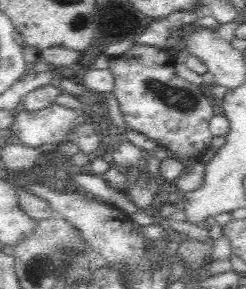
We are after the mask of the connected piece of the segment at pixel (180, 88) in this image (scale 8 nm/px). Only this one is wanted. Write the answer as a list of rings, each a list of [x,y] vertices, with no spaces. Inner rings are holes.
[[[134,44],[125,53],[109,57],[108,70],[114,83],[111,92],[119,103],[128,129],[164,145],[170,156],[190,162],[193,154],[211,147],[213,135],[208,125],[213,117],[213,99],[205,96],[202,88],[177,76],[175,63],[165,49]]]

